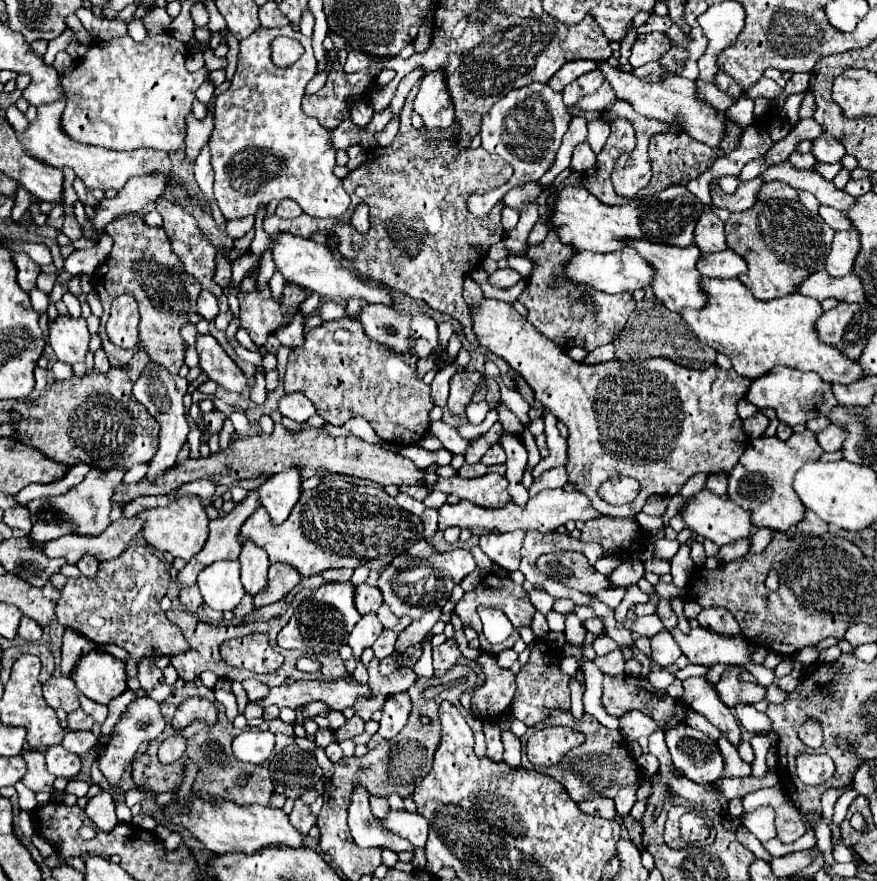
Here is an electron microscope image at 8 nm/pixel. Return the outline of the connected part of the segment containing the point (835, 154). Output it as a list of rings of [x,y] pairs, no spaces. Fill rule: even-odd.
[[[823,134],[821,138],[813,140],[813,152],[811,152],[819,162],[827,162],[827,164],[839,164],[841,158],[847,154],[845,148],[841,146],[841,142],[837,142],[831,134]]]

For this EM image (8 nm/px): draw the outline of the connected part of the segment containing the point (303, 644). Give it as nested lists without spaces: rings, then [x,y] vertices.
[[[325,582],[311,594],[309,602],[303,602],[293,612],[289,624],[279,632],[277,644],[289,650],[301,650],[307,656],[319,656],[325,652],[337,652],[347,644],[353,626],[361,620],[355,608],[355,584],[353,582]]]

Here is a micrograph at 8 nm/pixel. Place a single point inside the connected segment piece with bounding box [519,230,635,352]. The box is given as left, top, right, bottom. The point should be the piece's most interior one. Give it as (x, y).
(569, 315)

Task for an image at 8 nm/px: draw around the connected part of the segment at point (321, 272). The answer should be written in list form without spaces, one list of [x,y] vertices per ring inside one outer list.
[[[277,232],[275,236],[269,238],[269,244],[267,248],[271,250],[273,254],[273,262],[277,266],[277,270],[285,276],[287,282],[293,282],[305,290],[315,290],[319,296],[323,298],[331,298],[331,300],[337,300],[337,298],[363,298],[365,302],[379,302],[379,304],[393,304],[391,296],[389,296],[389,290],[385,286],[371,286],[367,282],[363,282],[353,270],[345,268],[341,262],[335,262],[331,252],[311,240],[311,238],[305,238],[305,236],[297,236],[297,234],[291,234],[291,232]]]

